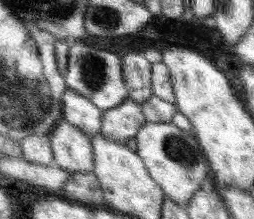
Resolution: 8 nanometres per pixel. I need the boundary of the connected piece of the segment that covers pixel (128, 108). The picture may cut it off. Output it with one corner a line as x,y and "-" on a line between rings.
128,98
121,105
102,112
100,131
101,135
107,137
109,141
125,144
128,139
137,135
145,122
141,104

